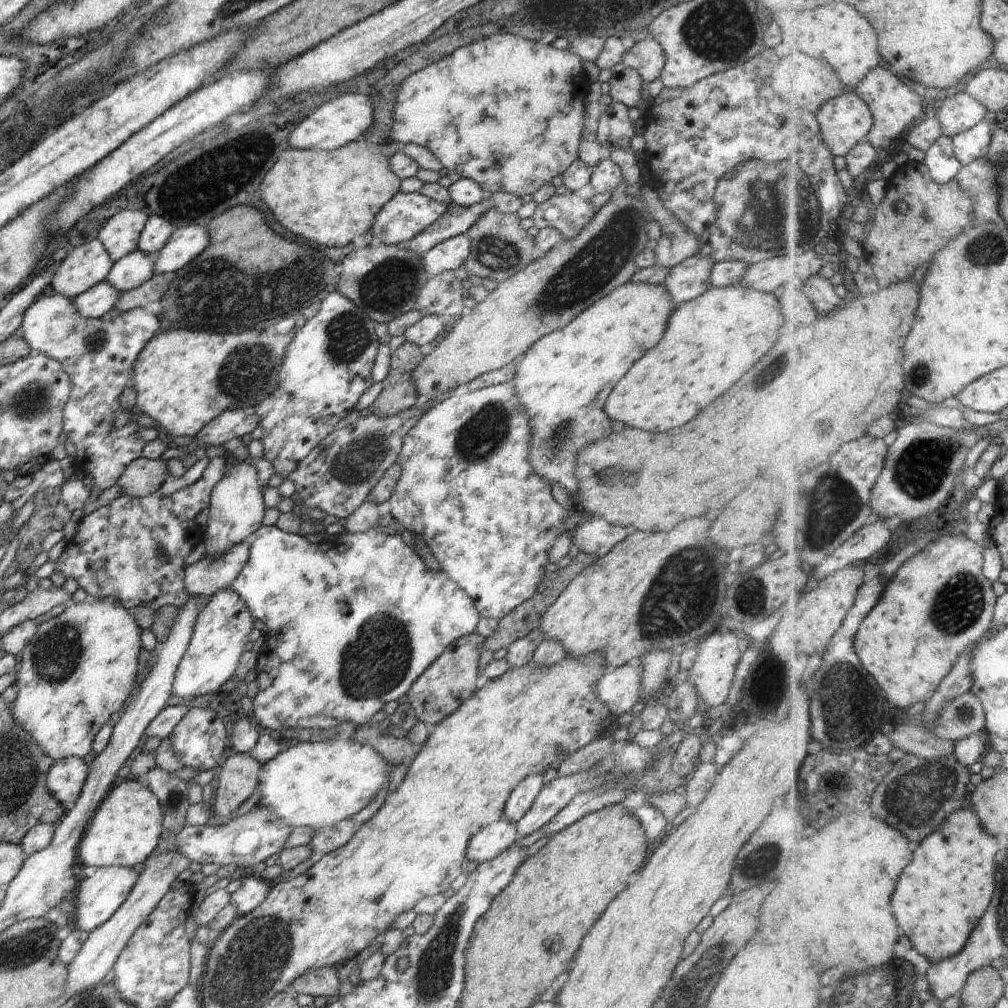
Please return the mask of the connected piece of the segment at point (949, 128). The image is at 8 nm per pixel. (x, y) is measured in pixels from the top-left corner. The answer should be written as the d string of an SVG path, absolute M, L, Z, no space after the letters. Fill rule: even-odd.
M963 91L940 104L937 116L941 120L945 134L954 138L976 128L993 115L985 104L968 91Z

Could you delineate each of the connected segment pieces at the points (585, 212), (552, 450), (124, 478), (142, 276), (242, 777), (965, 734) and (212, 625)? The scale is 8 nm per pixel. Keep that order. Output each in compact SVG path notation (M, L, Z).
M568 192L540 203L532 217L537 228L556 229L564 241L577 237L597 210L590 199L581 198L578 192Z
M628 281L591 304L590 308L585 308L564 328L543 336L516 361L515 377L511 381L523 408L526 409L532 428L529 461L542 479L546 479L550 484L555 480L569 494L576 493L576 454L586 444L606 438L612 432L611 418L604 414L604 402L608 394L614 390L618 380L622 380L622 376L632 368L632 364L662 340L673 310L670 293L664 285Z
M144 456L133 460L117 480L123 494L130 497L147 497L166 482L169 476L167 461Z
M131 252L128 256L114 262L104 281L117 288L120 293L131 291L148 282L155 274L157 253Z
M230 751L225 755L218 774L218 788L213 795L214 810L211 823L231 820L238 808L254 794L259 786L261 764L248 753Z
M970 691L955 698L937 723L940 738L959 741L986 732L987 712L981 698Z
M220 589L207 599L207 605L195 620L192 638L176 669L171 695L178 698L191 700L200 694L214 692L230 680L238 668L238 661L246 652L244 644L248 642L248 634L254 628L255 618L234 589Z

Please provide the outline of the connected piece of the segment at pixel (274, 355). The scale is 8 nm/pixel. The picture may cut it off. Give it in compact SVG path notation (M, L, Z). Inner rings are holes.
M298 318L296 322L296 328L294 331L280 336L280 334L264 334L258 330L246 330L246 332L236 332L236 334L216 334L216 332L208 332L205 330L194 330L187 328L175 328L161 330L157 336L153 336L152 340L142 349L142 352L138 354L136 362L133 364L133 371L131 381L134 383L133 389L137 394L136 406L143 412L148 414L150 418L154 418L158 424L162 427L162 431L176 439L178 437L193 437L198 434L211 420L214 420L222 411L229 409L249 409L249 407L256 406L260 401L264 400L264 397L270 396L270 392L277 386L275 376L276 372L281 367L283 357L286 354L286 349L292 342L294 332L298 332L302 328L304 320Z

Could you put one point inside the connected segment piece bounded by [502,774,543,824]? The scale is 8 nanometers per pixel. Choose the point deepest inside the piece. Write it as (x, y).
(520, 800)

